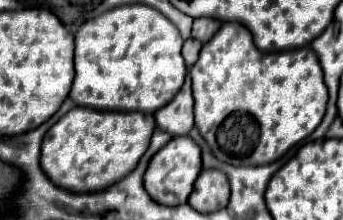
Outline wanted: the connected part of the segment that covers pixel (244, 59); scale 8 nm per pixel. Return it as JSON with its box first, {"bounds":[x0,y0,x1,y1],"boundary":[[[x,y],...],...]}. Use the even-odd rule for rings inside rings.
{"bounds":[189,22,327,166],"boundary":[[[227,22],[219,34],[201,48],[199,60],[189,70],[195,98],[195,126],[209,144],[215,158],[231,166],[261,166],[279,160],[291,146],[305,140],[323,120],[327,104],[327,86],[317,54],[311,46],[289,52],[265,54],[253,44],[251,32],[239,22]]]}

